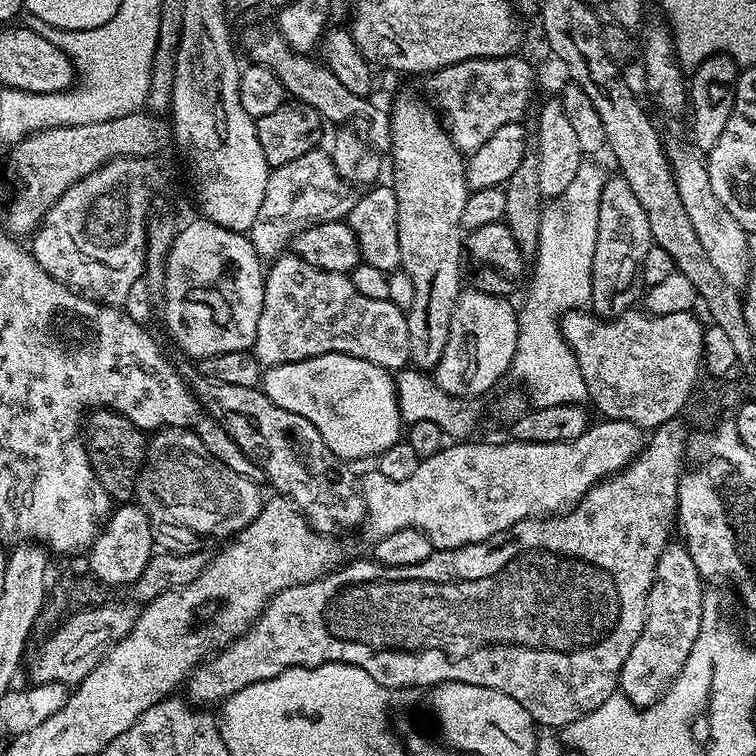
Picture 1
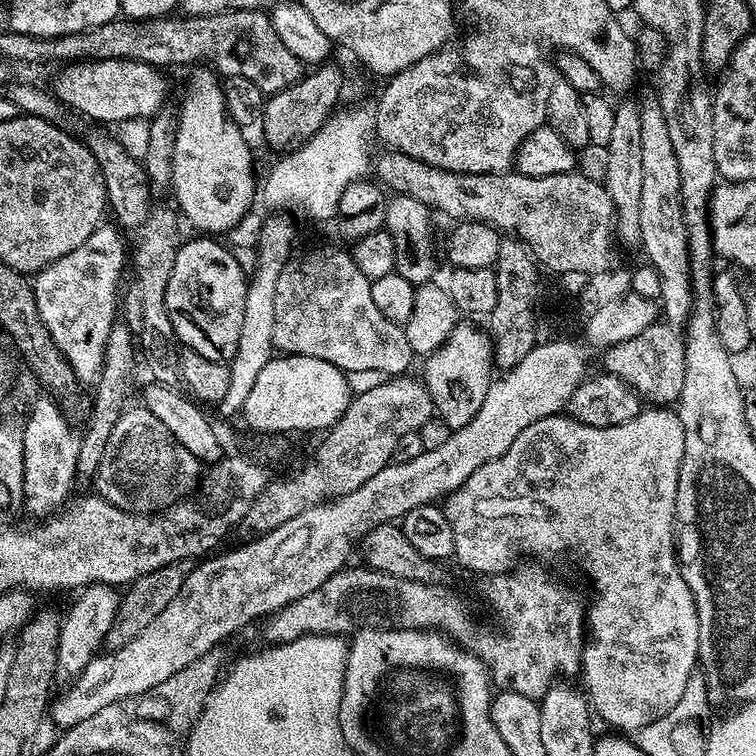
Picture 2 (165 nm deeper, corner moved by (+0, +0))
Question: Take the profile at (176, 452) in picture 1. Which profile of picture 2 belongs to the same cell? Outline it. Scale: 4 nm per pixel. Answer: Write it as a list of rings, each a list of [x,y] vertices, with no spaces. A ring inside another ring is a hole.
[[[132,406],[122,412],[114,430],[110,430],[105,454],[97,468],[94,488],[102,499],[122,510],[155,514],[195,493],[192,491],[195,488],[197,491],[201,480],[201,461],[196,460],[186,446],[177,442],[174,434],[170,434],[170,430],[166,430],[166,426],[162,426],[162,422],[158,422],[150,410]]]

